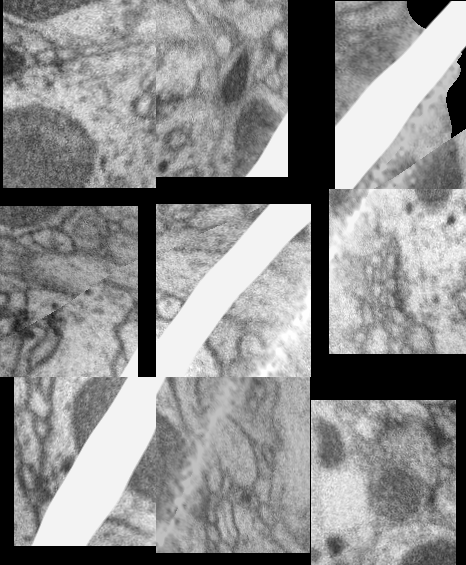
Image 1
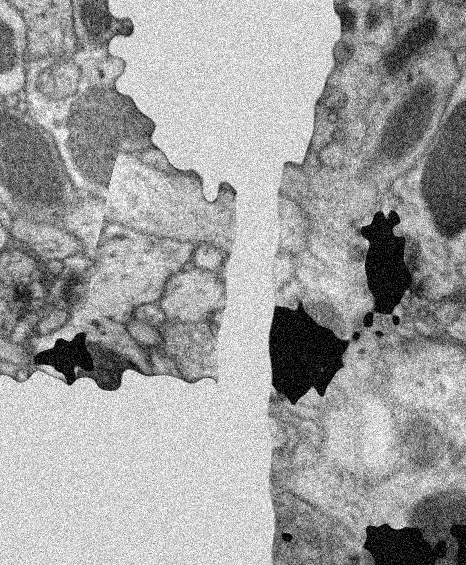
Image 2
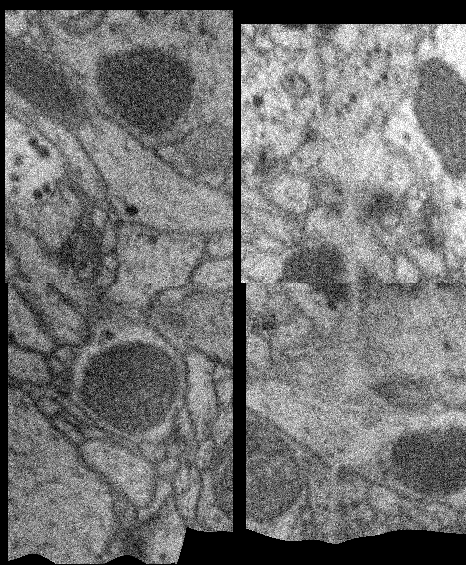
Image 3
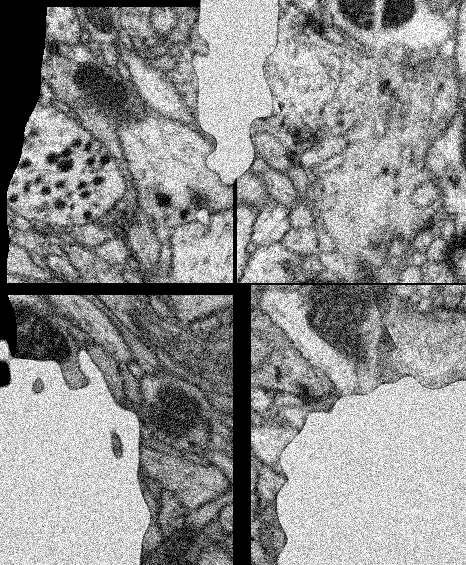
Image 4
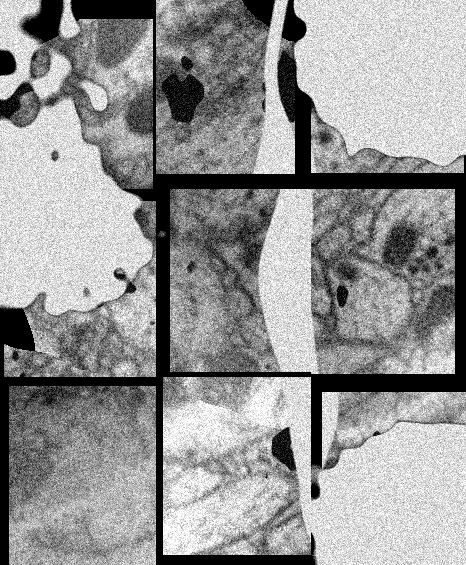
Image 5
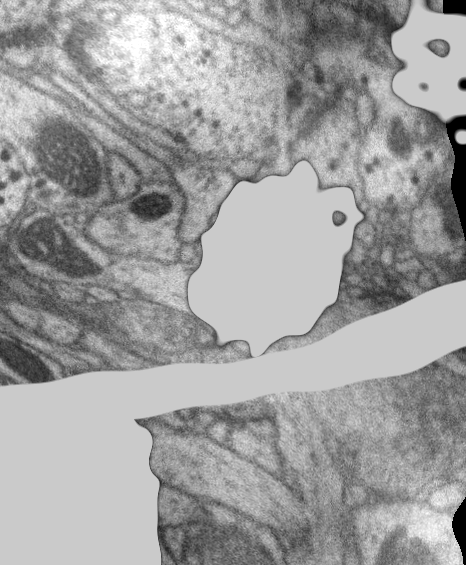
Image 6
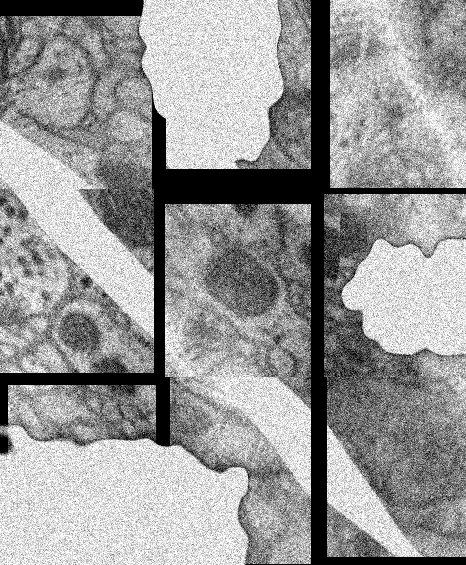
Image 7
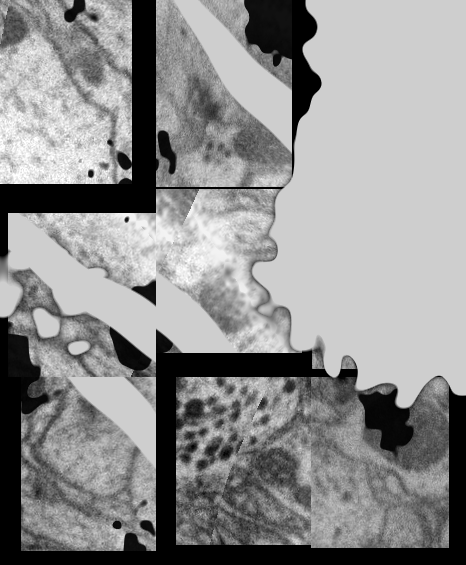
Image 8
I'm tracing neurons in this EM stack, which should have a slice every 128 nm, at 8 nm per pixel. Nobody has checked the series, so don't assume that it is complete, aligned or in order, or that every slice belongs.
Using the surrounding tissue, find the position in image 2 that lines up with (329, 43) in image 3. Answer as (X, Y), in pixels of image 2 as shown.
(380, 52)

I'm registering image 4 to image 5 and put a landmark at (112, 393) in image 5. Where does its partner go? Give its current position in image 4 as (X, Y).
(397, 303)

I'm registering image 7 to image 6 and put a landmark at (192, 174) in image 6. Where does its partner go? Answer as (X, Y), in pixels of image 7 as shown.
(88, 47)

